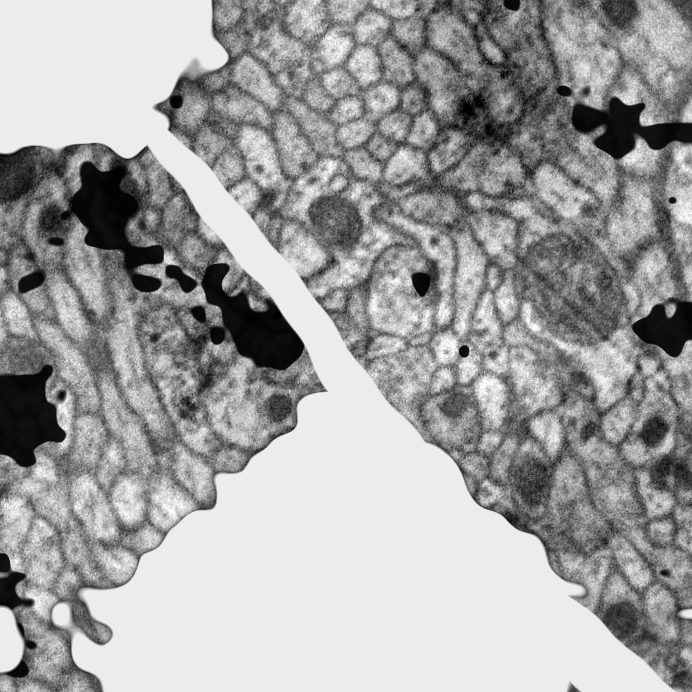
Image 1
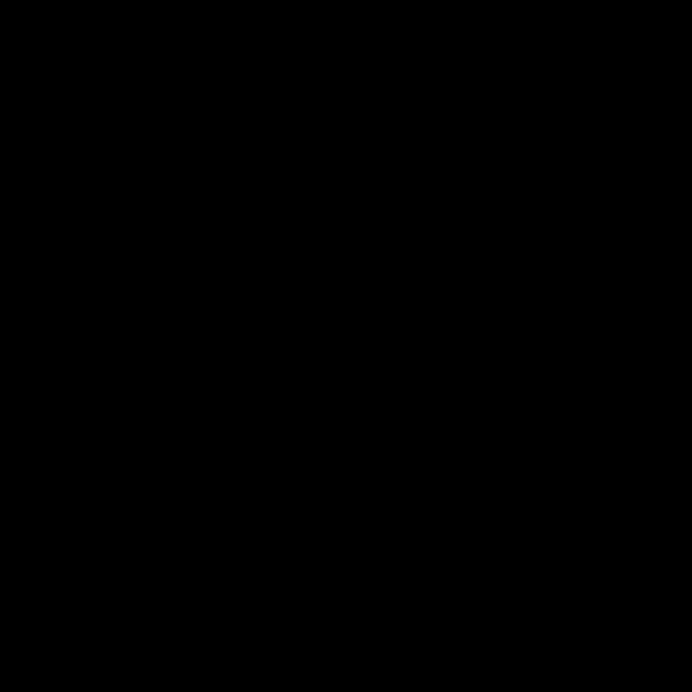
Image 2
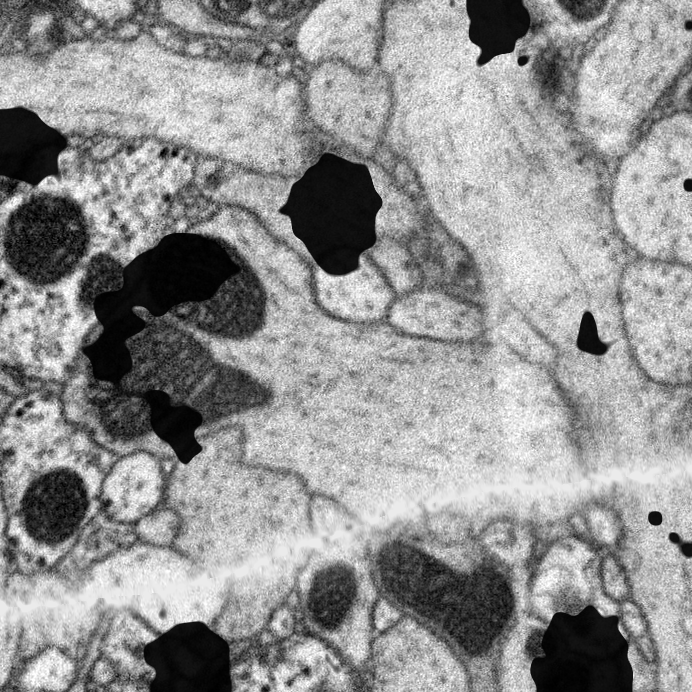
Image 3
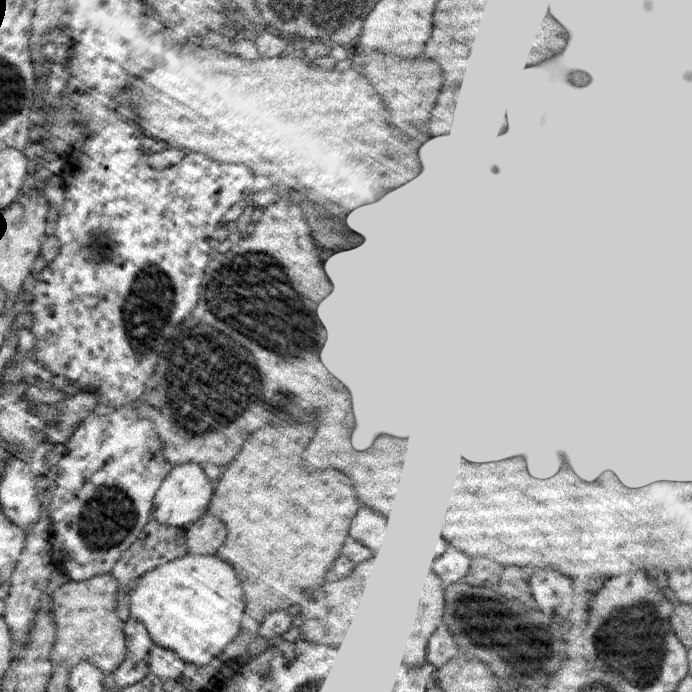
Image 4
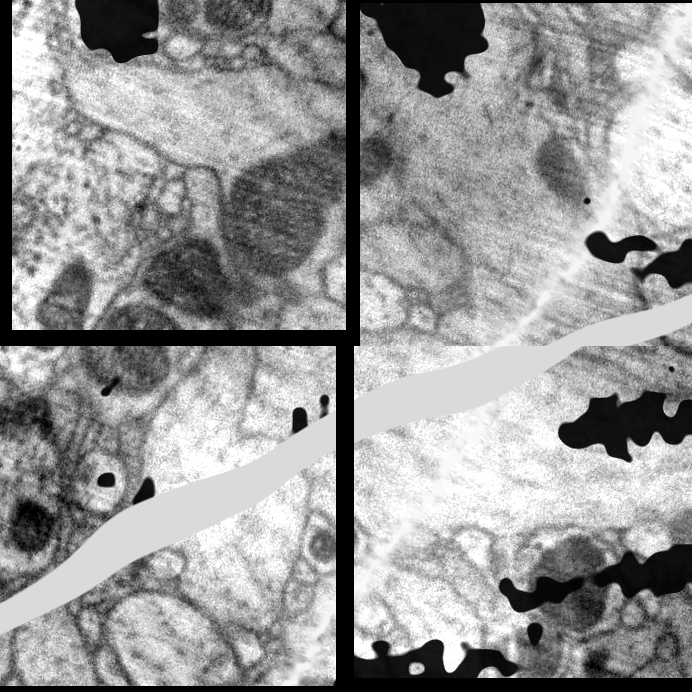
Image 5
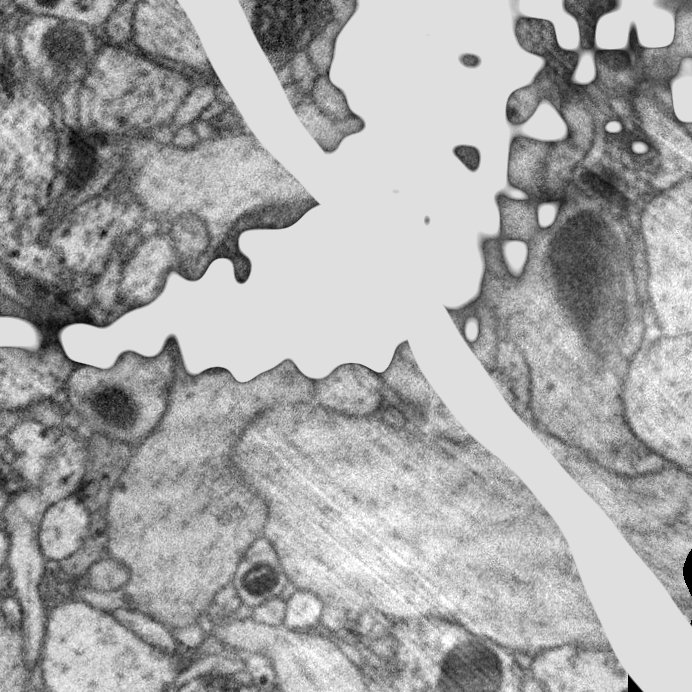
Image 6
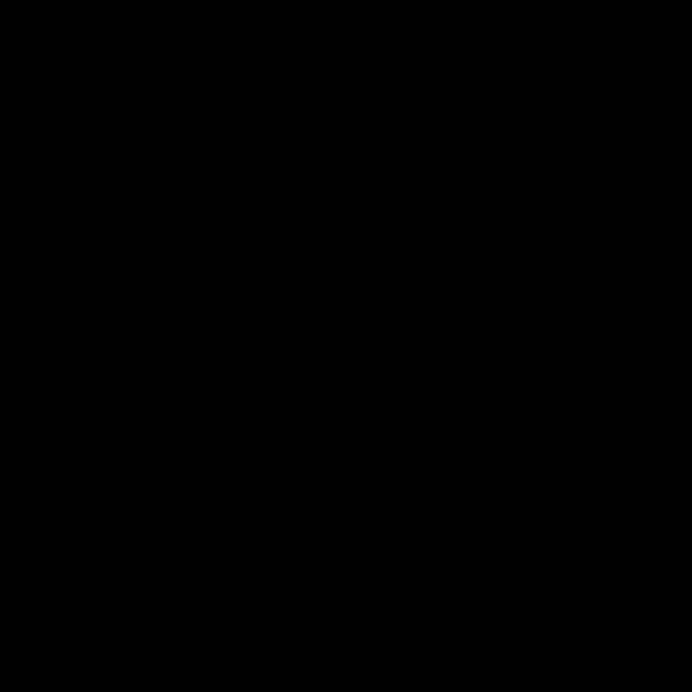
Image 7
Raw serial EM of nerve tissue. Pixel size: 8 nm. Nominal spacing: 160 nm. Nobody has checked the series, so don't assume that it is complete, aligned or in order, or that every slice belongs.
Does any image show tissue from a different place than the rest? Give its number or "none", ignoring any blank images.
1

